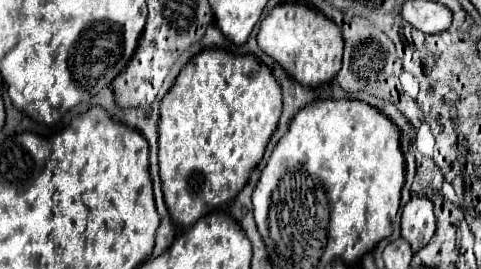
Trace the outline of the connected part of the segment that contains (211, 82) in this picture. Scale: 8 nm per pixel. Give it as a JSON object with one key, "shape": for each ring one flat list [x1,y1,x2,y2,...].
{"shape":[[206,48,182,68,174,86,162,98,158,124,160,178,174,224,192,226,202,214,208,214,208,210,230,204,238,196,242,186,246,186,250,172,262,160,280,114,280,86,272,76,272,70,252,56,232,56,220,48]]}

